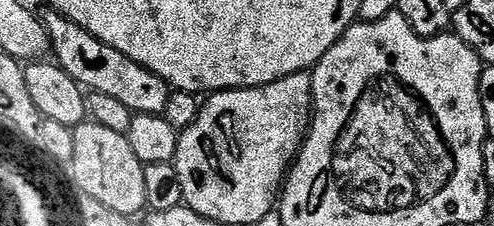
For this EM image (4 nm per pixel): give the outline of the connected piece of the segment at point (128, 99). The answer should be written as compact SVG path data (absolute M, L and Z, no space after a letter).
M75 26L69 29L68 36L62 37L57 44L55 41L54 48L60 53L54 56L54 60L81 88L107 94L109 98L123 102L137 116L159 116L166 110L170 89L166 81L158 78L158 74L146 70L138 62L126 58L126 54L114 50L114 46L94 38L88 32Z

